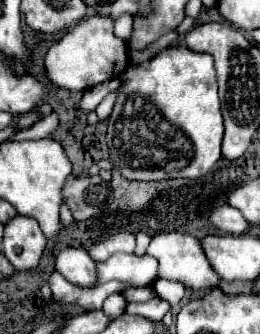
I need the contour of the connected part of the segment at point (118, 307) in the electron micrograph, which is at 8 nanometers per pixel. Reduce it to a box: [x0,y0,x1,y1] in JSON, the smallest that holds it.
[103,293,127,317]

